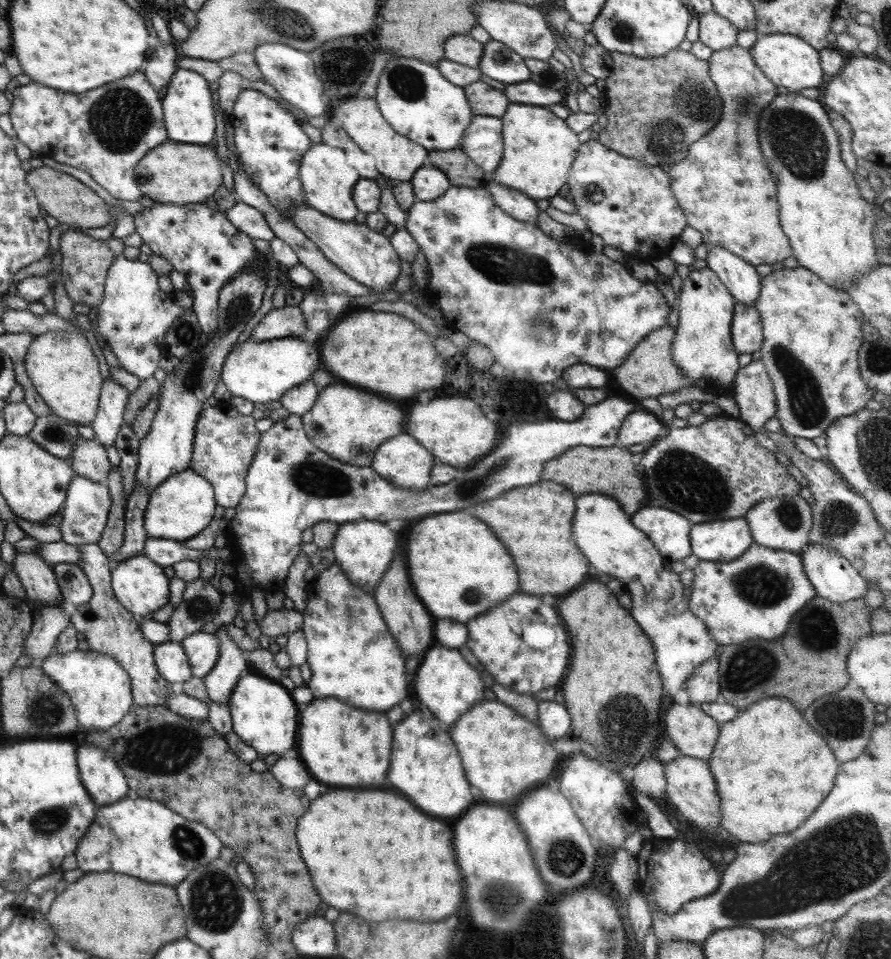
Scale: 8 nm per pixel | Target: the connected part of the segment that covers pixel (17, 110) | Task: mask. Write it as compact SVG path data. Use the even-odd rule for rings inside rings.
M135 72L117 82L103 84L101 88L89 90L85 94L69 94L39 86L35 82L18 86L10 95L11 108L8 113L16 140L24 144L31 152L53 158L59 164L82 170L96 184L105 189L118 201L135 202L141 198L141 191L135 186L133 169L147 154L147 150L163 144L167 140L166 128L162 120L162 92L153 90L142 72Z

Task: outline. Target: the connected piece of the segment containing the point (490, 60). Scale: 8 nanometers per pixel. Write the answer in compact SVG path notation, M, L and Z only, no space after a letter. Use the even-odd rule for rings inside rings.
M489 40L482 46L483 54L479 60L478 70L483 76L497 80L503 85L517 84L531 78L531 73L523 65L523 59L511 48L495 40Z

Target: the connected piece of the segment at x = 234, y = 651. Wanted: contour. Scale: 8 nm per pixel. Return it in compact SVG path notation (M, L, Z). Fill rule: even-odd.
M224 626L207 628L219 642L219 653L211 670L202 678L210 702L226 704L231 689L244 674L251 672L251 668L235 642L231 641Z

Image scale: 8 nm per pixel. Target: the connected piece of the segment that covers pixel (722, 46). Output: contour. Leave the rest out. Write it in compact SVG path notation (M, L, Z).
M713 11L698 13L699 39L712 52L727 50L736 45L738 30L727 19Z

